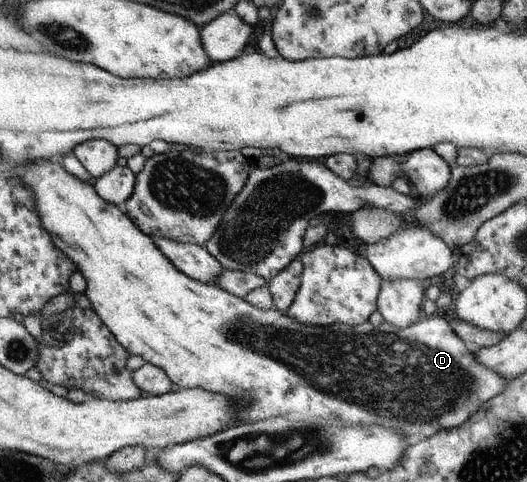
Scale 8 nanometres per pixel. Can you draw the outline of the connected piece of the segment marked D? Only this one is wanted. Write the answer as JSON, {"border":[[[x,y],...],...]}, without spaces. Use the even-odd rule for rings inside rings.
{"border":[[[42,160],[40,164],[31,164],[24,167],[21,182],[28,190],[31,190],[36,214],[39,215],[40,224],[43,229],[52,236],[52,242],[76,265],[77,270],[86,278],[86,290],[84,294],[90,300],[92,310],[96,311],[103,322],[112,331],[112,334],[119,340],[120,344],[132,355],[142,356],[147,363],[160,367],[171,381],[181,386],[182,389],[203,388],[207,391],[226,393],[229,397],[248,397],[256,394],[256,402],[239,415],[241,424],[246,421],[262,421],[274,416],[284,416],[292,418],[290,421],[312,423],[320,420],[332,420],[332,418],[342,418],[346,424],[356,426],[356,424],[384,424],[390,428],[400,428],[404,430],[409,438],[409,442],[416,444],[439,432],[440,429],[451,429],[464,424],[471,419],[471,416],[481,409],[485,401],[494,398],[495,393],[499,393],[507,382],[498,373],[490,370],[487,366],[481,365],[472,354],[472,349],[457,335],[445,313],[423,316],[416,324],[405,329],[389,325],[386,321],[378,326],[373,326],[370,322],[362,325],[350,326],[336,324],[325,327],[315,327],[312,325],[301,325],[295,319],[291,319],[285,312],[274,309],[261,309],[252,306],[246,299],[238,295],[230,294],[216,285],[207,285],[185,275],[178,270],[175,264],[157,247],[151,236],[145,235],[131,221],[128,214],[121,212],[116,205],[106,202],[100,198],[95,185],[83,181],[80,177],[69,173],[60,162]]]}

